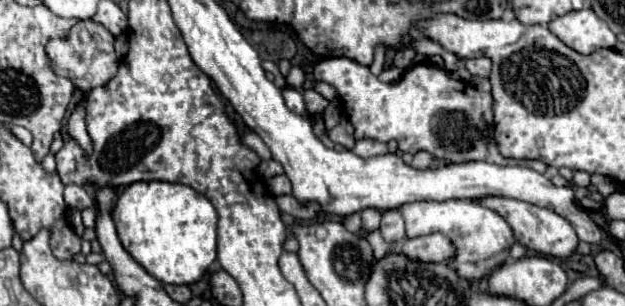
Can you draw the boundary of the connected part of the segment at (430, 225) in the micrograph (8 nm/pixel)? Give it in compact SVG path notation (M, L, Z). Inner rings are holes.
M451 199L443 203L409 203L405 207L399 207L399 211L405 215L407 237L419 237L429 235L433 231L441 231L449 235L449 239L455 239L453 243L461 247L461 251L457 251L457 261L461 263L483 261L487 257L493 257L495 253L507 251L515 243L509 223L499 213L483 207L477 201Z

